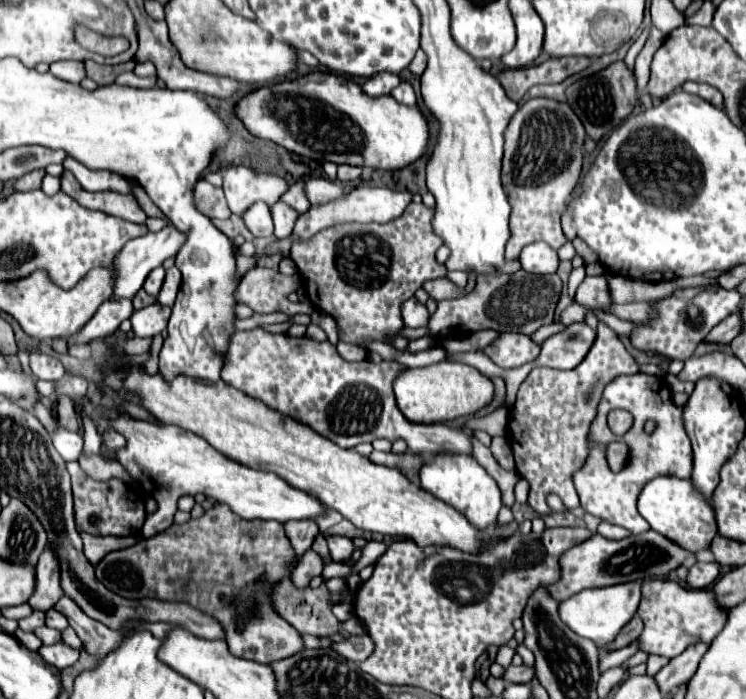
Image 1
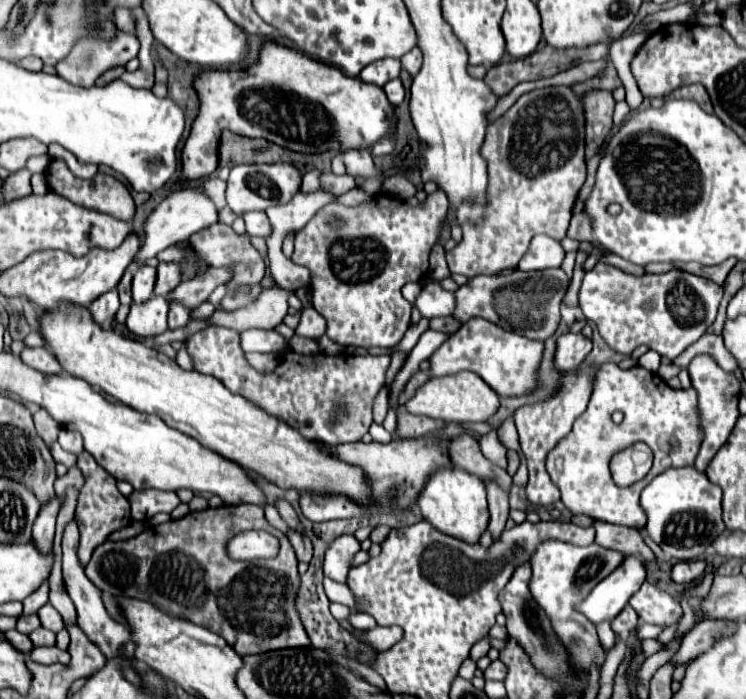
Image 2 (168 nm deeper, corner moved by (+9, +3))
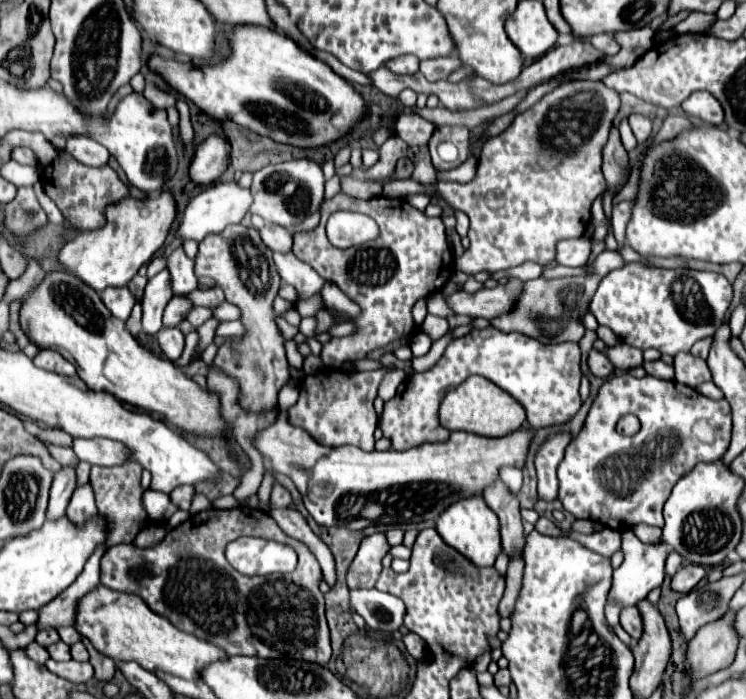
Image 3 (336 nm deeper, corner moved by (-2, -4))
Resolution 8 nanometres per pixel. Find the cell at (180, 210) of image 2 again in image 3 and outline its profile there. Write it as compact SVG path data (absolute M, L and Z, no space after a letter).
M231 181L231 183L213 183L205 191L201 191L197 197L189 199L189 203L183 211L183 217L179 221L175 239L179 239L179 241L197 241L199 243L211 233L221 233L227 225L239 223L245 217L249 205L251 205L249 189L241 189L235 181Z

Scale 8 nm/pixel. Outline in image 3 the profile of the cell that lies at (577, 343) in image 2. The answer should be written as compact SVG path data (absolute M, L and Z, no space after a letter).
M591 349L589 357L587 357L587 365L589 365L589 371L595 375L595 377L609 377L613 373L613 363L607 359L605 353L601 351L595 351Z

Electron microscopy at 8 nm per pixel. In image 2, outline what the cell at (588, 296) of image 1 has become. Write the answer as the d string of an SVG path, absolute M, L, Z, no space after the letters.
M598 262L584 274L580 308L616 352L630 354L636 346L646 344L650 350L674 360L712 326L722 294L724 288L716 282L684 270L674 268L664 274L632 276L620 268Z

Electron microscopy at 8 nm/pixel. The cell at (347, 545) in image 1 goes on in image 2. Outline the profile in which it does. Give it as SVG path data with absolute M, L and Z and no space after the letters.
M344 534L336 538L324 558L324 574L336 582L346 582L346 576L352 568L352 558L360 550L360 542L354 534Z

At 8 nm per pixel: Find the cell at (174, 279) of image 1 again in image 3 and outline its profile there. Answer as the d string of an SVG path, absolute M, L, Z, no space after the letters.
M175 249L169 255L167 269L171 273L171 285L173 285L173 295L187 295L197 289L197 275L193 271L193 261L183 253L183 249Z

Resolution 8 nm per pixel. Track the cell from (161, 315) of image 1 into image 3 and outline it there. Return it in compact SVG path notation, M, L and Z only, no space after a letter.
M161 327L155 337L157 337L159 347L163 349L163 353L165 353L171 361L177 361L177 359L181 357L185 335L183 335L177 327Z

